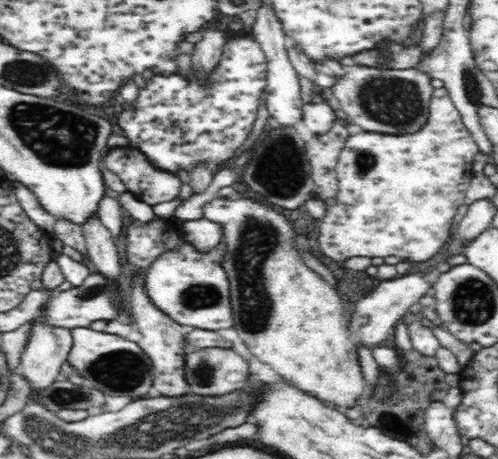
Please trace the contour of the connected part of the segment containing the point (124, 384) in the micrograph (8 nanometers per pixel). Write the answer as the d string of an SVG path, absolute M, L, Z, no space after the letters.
M90 327L71 330L73 348L67 362L76 374L99 386L108 396L132 396L144 398L153 386L153 367L138 343L122 337L96 332Z

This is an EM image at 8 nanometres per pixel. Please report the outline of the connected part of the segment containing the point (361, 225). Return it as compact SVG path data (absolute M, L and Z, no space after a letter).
M445 87L434 89L428 122L422 127L422 130L414 134L408 133L400 136L366 131L348 136L346 142L344 142L344 148L340 151L338 164L335 168L336 179L338 179L338 194L334 196L334 204L327 206L326 216L314 226L318 230L318 252L323 258L326 258L326 262L333 264L343 264L348 258L354 258L354 256L368 256L368 258L398 256L403 260L415 261L416 263L431 259L444 249L446 242L450 239L450 228L453 226L453 218L456 216L458 208L464 204L466 190L473 177L472 164L474 164L474 158L476 158L478 152L481 151L476 142L474 142L474 137L463 123L461 114L456 109Z

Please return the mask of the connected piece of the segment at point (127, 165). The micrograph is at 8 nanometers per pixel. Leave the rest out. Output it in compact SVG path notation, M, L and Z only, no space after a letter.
M107 146L102 155L101 168L114 173L137 199L146 202L150 207L170 202L176 199L180 192L180 178L176 178L172 172L154 168L137 148Z

